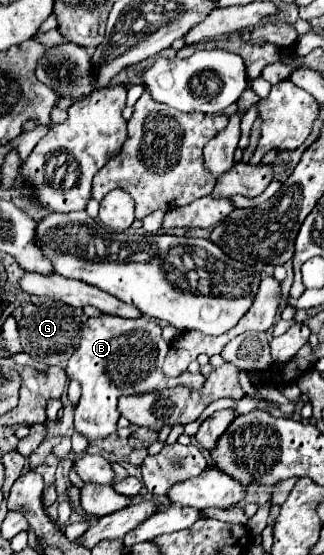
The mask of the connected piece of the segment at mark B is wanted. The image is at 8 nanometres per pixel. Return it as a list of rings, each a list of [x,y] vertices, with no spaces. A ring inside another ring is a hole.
[[[114,315],[90,317],[82,329],[80,345],[70,357],[68,377],[78,379],[82,397],[74,409],[74,429],[80,431],[90,443],[104,439],[116,431],[120,417],[118,399],[132,393],[160,391],[176,385],[200,389],[204,377],[200,373],[182,373],[182,377],[166,377],[162,371],[168,345],[162,339],[162,327],[150,319],[124,319]]]

